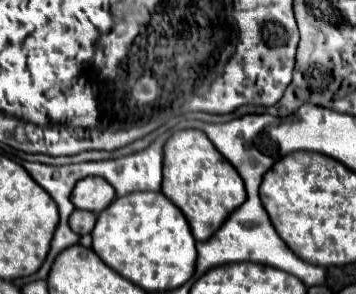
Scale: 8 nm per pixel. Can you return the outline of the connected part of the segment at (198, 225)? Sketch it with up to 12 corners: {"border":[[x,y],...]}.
{"border":[[201,130],[167,140],[161,192],[209,240],[247,198]]}

